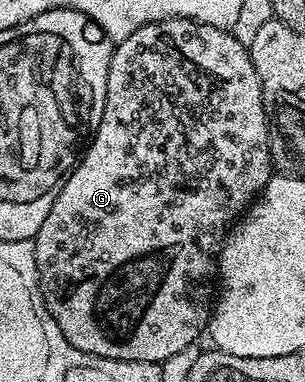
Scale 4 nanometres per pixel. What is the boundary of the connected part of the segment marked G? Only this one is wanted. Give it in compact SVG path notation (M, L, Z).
M164 19L158 23L148 23L139 29L135 29L135 33L131 33L131 37L127 37L113 48L113 56L109 62L109 72L107 73L107 97L103 105L103 117L99 121L99 129L95 133L93 140L89 142L89 146L85 148L85 153L81 156L81 161L78 163L77 168L67 177L59 197L55 197L55 205L51 205L51 213L47 213L47 217L43 217L43 225L39 225L39 233L33 239L35 265L37 266L37 276L41 282L43 301L47 305L51 317L55 317L55 325L59 325L63 337L67 337L67 341L71 341L71 345L75 345L75 349L83 349L83 353L91 353L99 357L118 359L128 363L161 364L167 357L171 357L174 353L179 353L179 349L187 349L194 346L198 342L196 339L203 335L203 332L209 326L209 317L215 306L215 280L219 275L219 256L222 254L223 244L235 220L260 195L261 190L267 185L267 181L272 179L275 174L271 149L269 148L271 128L269 117L266 115L265 106L263 105L259 73L255 73L255 65L249 56L248 46L244 42L240 43L233 34L232 30L216 27L210 23L200 23L190 19Z

